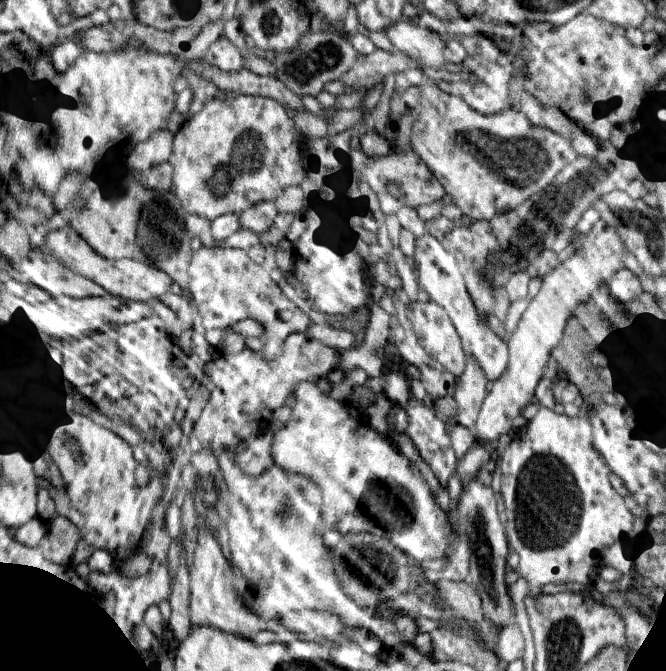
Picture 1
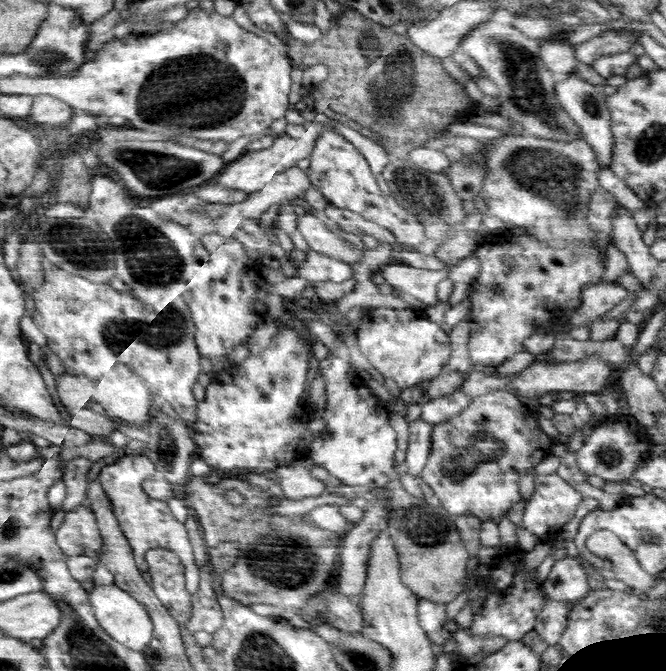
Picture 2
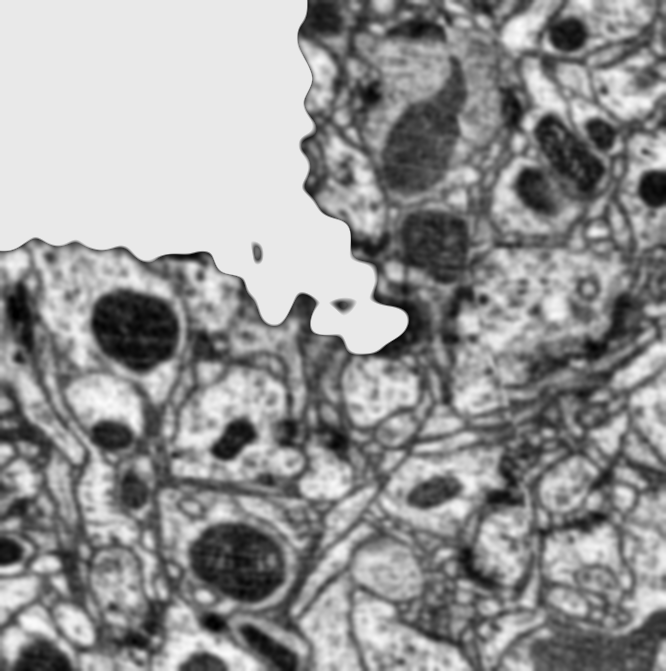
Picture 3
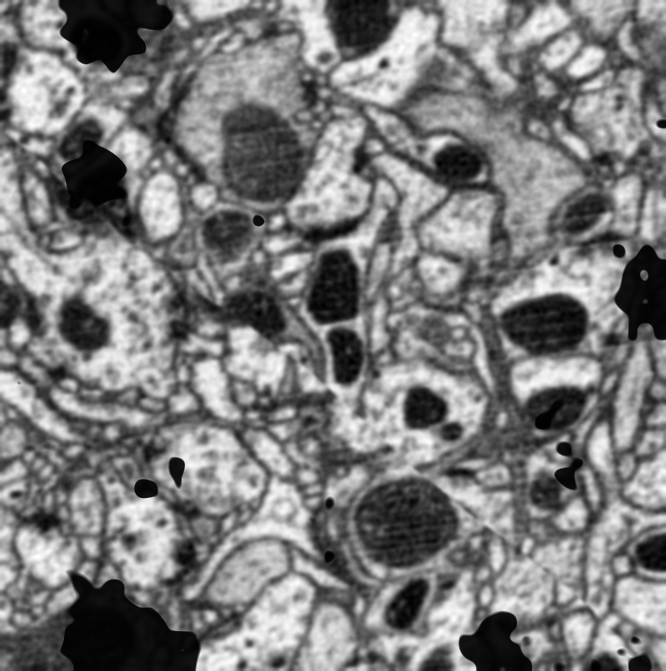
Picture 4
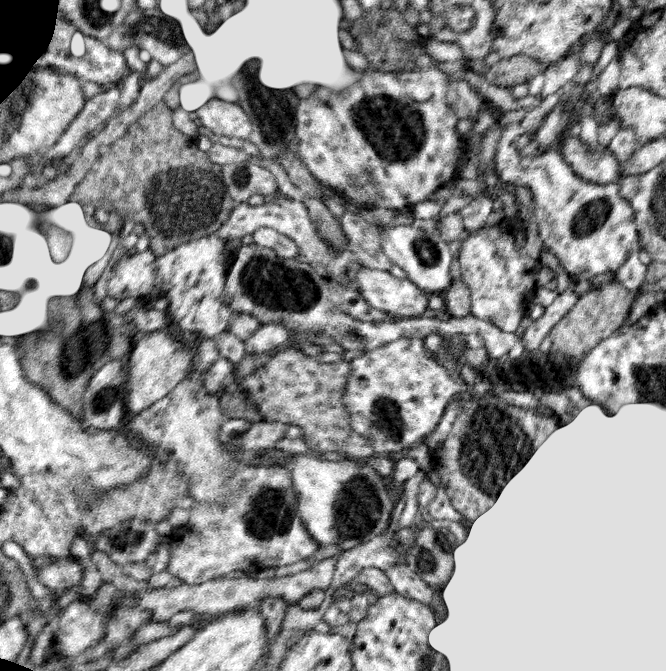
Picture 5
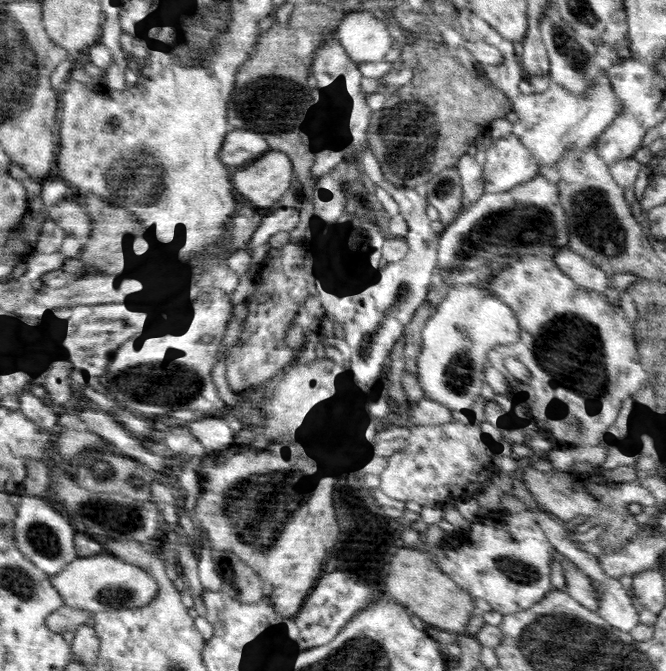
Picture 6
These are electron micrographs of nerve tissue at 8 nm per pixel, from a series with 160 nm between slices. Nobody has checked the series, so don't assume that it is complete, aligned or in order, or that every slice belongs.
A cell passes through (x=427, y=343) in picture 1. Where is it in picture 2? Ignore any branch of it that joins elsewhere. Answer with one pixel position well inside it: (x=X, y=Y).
(x=356, y=225)

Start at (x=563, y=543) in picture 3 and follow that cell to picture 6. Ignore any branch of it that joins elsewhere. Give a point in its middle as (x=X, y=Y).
(x=650, y=588)

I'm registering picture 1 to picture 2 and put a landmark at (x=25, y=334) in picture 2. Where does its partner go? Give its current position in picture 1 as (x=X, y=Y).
(x=259, y=639)

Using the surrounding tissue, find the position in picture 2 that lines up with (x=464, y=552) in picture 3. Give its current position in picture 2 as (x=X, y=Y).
(x=510, y=526)

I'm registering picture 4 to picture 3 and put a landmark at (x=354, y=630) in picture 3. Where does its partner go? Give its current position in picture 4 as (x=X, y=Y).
(x=299, y=623)

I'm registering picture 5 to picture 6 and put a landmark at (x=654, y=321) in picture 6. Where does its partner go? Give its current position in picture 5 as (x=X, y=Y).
(x=371, y=41)

